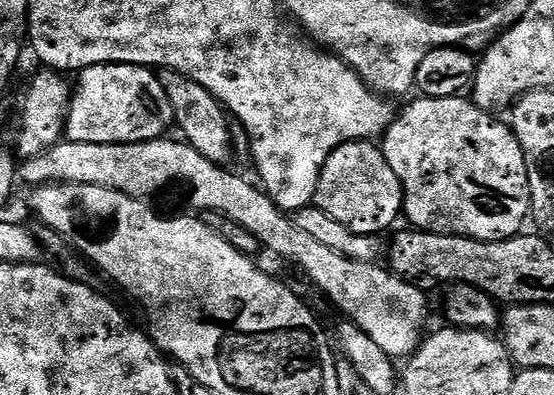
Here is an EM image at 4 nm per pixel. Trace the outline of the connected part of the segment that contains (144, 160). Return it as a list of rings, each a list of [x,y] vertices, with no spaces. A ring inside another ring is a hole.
[[[170,138],[148,140],[147,142],[139,142],[138,144],[96,144],[95,142],[71,142],[70,140],[65,140],[60,144],[56,144],[54,148],[48,148],[47,151],[43,154],[22,159],[19,164],[19,180],[21,184],[29,184],[28,186],[40,186],[42,184],[86,184],[87,186],[107,186],[111,190],[119,190],[123,194],[133,196],[137,200],[145,200],[146,198],[150,198],[149,196],[155,195],[156,192],[163,191],[164,188],[168,186],[168,184],[186,184],[186,186],[189,187],[189,200],[194,204],[195,207],[197,207],[196,211],[198,213],[218,212],[227,218],[231,218],[231,222],[239,222],[239,226],[243,226],[243,230],[247,230],[252,234],[252,236],[257,237],[258,242],[261,243],[262,249],[264,249],[266,253],[268,251],[274,252],[274,254],[277,255],[279,259],[286,260],[286,262],[289,264],[294,264],[294,266],[297,267],[298,270],[301,271],[302,274],[305,275],[306,278],[309,279],[310,282],[313,283],[314,286],[317,287],[318,290],[321,291],[322,294],[325,295],[326,298],[329,299],[330,302],[333,303],[339,311],[346,312],[346,314],[349,315],[346,317],[348,317],[352,323],[358,324],[358,326],[360,326],[362,330],[366,332],[368,336],[370,336],[370,338],[372,338],[372,340],[375,341],[385,353],[388,354],[388,356],[392,356],[394,358],[400,358],[400,356],[402,356],[402,358],[408,358],[412,356],[418,348],[420,348],[422,339],[427,332],[427,329],[425,329],[425,319],[427,319],[429,316],[429,300],[427,297],[425,297],[428,295],[426,295],[422,289],[411,286],[405,280],[399,279],[389,271],[388,267],[378,266],[376,263],[364,264],[358,260],[347,258],[335,250],[327,250],[327,246],[322,246],[321,243],[316,240],[316,238],[309,236],[303,230],[299,230],[296,219],[293,219],[290,215],[282,212],[280,208],[277,208],[272,198],[269,197],[269,195],[266,194],[264,190],[258,187],[254,181],[253,185],[251,181],[244,180],[244,178],[241,176],[236,176],[236,174],[231,172],[232,170],[230,170],[228,167],[221,167],[216,165],[215,162],[209,162],[207,158],[203,158],[203,155],[199,154],[199,151],[193,149],[192,146],[187,144],[185,140],[181,138],[176,138],[176,140],[169,139]]]

